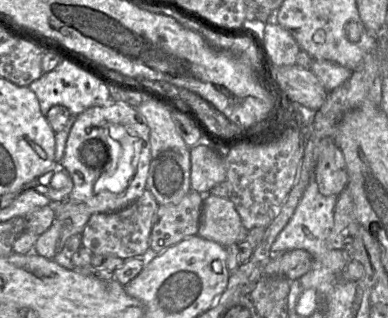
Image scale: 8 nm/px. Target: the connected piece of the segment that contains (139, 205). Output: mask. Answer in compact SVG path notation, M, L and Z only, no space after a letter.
M145 189L143 194L127 207L110 213L95 213L89 218L81 233L82 246L92 255L114 255L123 260L142 257L149 249L150 235L159 204L153 194Z

